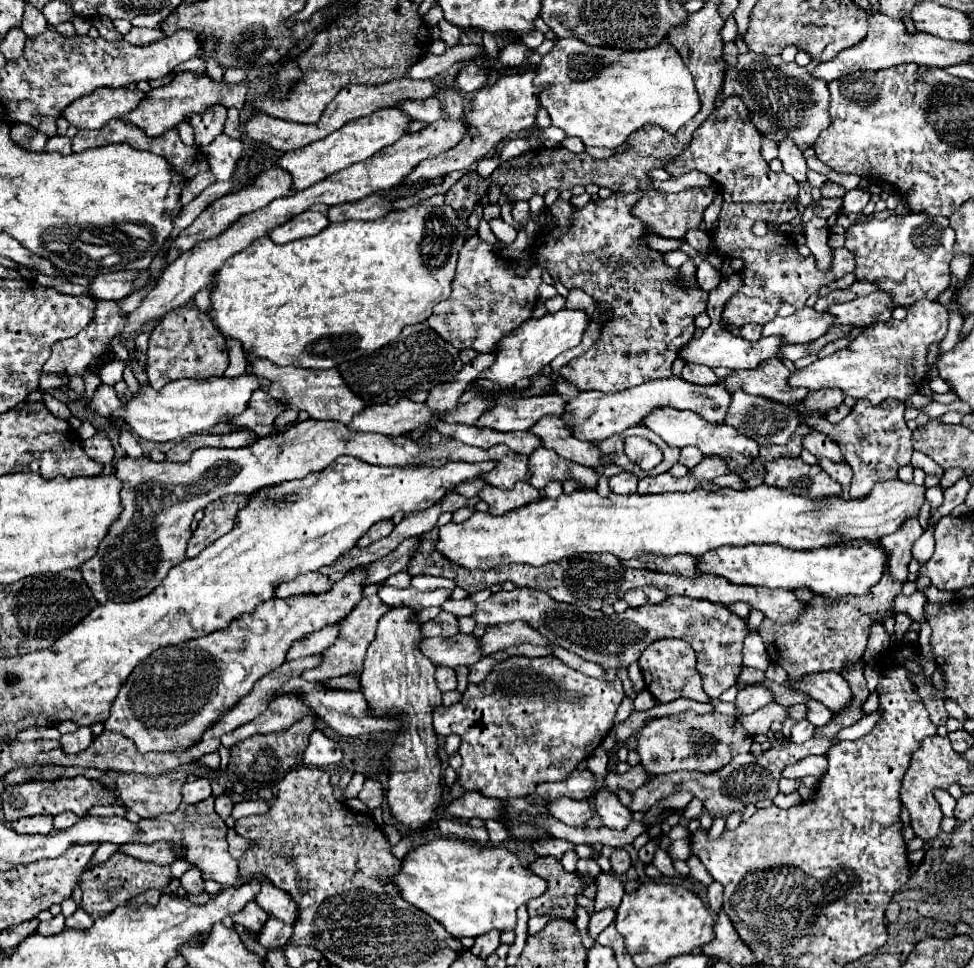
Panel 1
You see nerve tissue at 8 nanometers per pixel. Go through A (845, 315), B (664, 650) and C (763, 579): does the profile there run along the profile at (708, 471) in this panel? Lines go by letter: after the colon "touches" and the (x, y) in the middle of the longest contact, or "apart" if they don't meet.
A: apart
B: apart
C: apart

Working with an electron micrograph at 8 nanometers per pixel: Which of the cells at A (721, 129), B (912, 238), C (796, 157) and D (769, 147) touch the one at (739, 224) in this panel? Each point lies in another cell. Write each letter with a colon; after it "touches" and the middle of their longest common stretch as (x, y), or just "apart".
A: touches (760, 202)
B: touches (853, 256)
C: apart
D: apart

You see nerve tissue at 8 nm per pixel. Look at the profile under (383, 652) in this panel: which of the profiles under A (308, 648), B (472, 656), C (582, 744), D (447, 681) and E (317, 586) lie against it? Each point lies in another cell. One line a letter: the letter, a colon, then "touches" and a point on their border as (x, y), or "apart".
A: apart
B: touches (425, 654)
C: touches (432, 719)
D: touches (436, 682)
E: apart

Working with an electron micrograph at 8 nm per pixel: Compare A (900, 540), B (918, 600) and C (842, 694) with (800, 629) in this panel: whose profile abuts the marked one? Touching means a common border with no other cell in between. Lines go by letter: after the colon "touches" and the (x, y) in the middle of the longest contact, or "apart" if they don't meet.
A: touches (892, 578)
B: touches (893, 603)
C: touches (815, 673)

